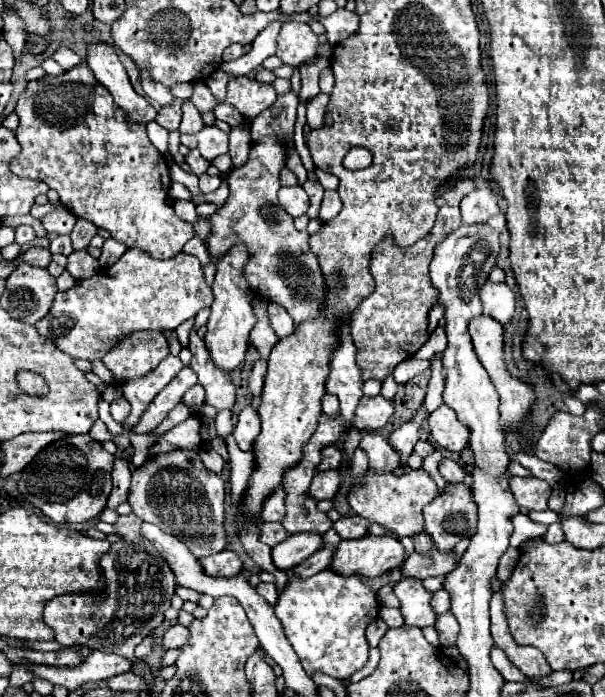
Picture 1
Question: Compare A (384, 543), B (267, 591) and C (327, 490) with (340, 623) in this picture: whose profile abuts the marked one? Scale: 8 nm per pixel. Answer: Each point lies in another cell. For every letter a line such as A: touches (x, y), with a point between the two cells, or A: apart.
A: touches (346, 575)
B: touches (276, 599)
C: apart

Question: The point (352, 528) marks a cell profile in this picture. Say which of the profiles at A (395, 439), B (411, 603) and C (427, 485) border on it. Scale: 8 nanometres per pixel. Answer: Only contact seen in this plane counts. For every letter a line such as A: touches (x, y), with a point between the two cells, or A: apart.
A: apart
B: apart
C: touches (363, 517)

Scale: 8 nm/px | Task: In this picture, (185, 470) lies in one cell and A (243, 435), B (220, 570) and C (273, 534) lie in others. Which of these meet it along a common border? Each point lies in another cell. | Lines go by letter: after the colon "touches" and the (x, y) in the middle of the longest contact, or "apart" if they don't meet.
A: apart
B: touches (212, 553)
C: apart

